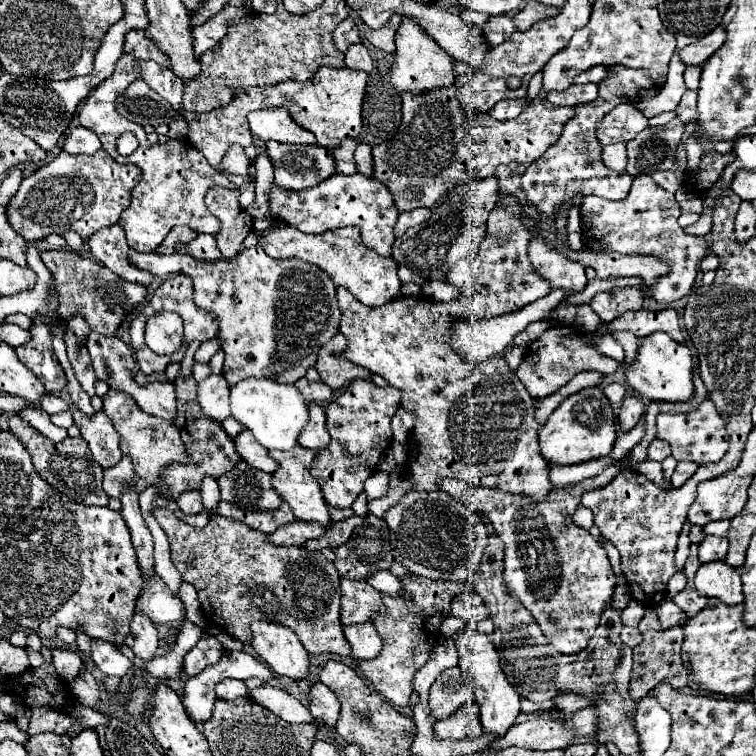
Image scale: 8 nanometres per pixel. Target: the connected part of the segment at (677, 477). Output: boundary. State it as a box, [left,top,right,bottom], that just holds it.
[672,461,698,487]

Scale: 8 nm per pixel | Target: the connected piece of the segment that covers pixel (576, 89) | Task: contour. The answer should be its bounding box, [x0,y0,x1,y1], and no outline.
[546,83,598,105]

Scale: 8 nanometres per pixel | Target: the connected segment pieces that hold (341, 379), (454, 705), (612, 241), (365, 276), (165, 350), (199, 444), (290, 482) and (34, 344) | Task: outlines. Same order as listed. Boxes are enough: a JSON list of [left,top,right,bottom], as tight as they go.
[[316,333,372,389],[428,667,474,723],[582,177,708,305],[259,227,400,307],[146,311,184,355],[162,341,238,489],[270,445,330,525],[16,321,66,393]]

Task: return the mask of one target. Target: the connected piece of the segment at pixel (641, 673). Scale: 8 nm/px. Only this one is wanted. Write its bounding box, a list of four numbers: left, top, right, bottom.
[630,639,688,701]

